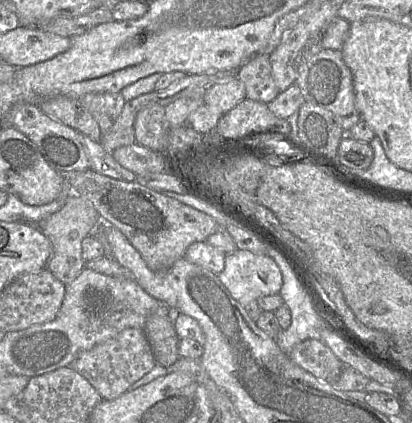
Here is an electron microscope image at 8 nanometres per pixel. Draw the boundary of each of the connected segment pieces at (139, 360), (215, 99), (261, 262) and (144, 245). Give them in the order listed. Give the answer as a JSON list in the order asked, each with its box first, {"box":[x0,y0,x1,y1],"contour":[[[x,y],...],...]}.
[{"box":[69,328,156,400],"contour":[[[126,328],[115,337],[80,352],[69,367],[85,377],[101,395],[102,400],[113,400],[153,369],[156,360],[144,330]]]},{"box":[203,75,245,114],"contour":[[[235,75],[209,88],[203,96],[203,104],[217,107],[221,114],[225,114],[244,99],[245,86]]]},{"box":[217,249,283,304],"contour":[[[237,249],[231,254],[226,254],[224,264],[224,269],[217,276],[231,296],[240,304],[280,292],[283,282],[282,273],[271,257]]]},{"box":[62,169,219,272],"contour":[[[91,169],[62,174],[72,193],[89,200],[101,221],[118,228],[140,253],[147,266],[155,272],[168,270],[184,257],[192,243],[206,241],[219,229],[218,222],[211,216],[135,181],[110,178]]]}]

